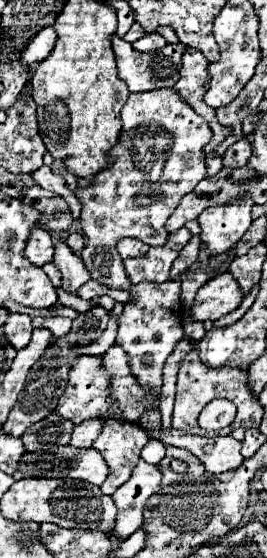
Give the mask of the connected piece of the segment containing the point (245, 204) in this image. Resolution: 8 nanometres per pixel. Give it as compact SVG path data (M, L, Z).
M239 198L239 202L227 206L211 206L199 216L201 240L207 244L211 254L221 254L233 248L247 228L251 226L251 198Z

